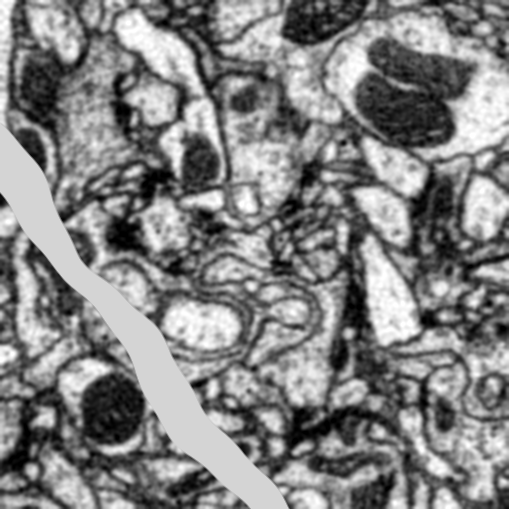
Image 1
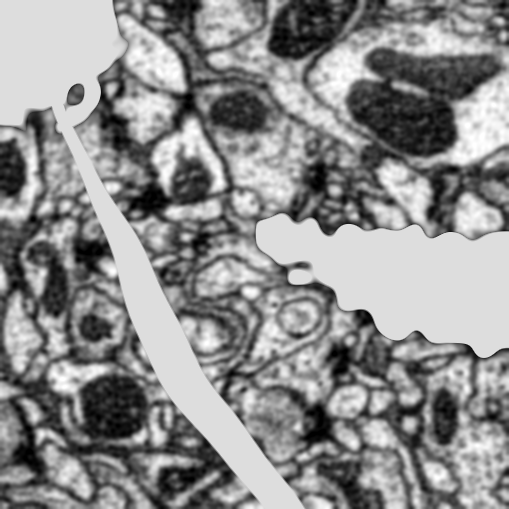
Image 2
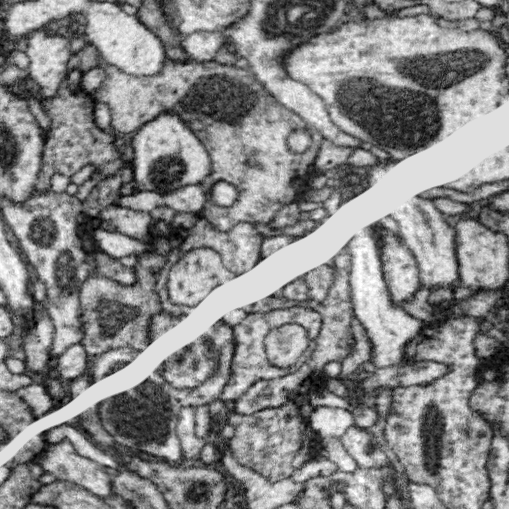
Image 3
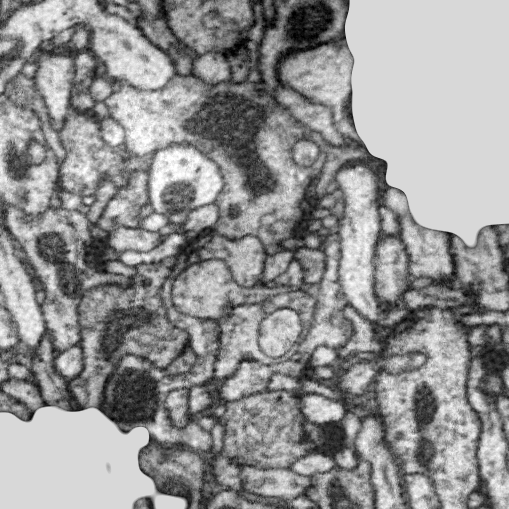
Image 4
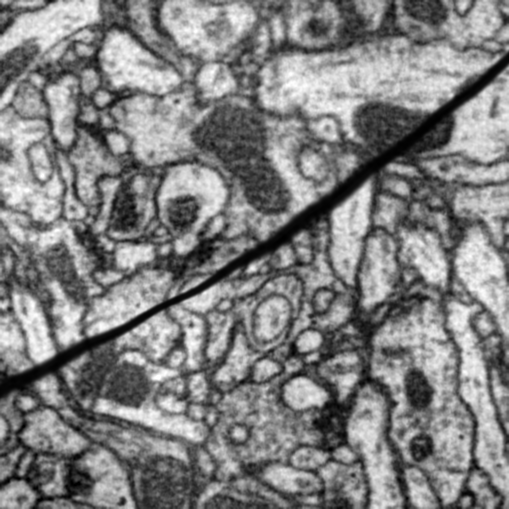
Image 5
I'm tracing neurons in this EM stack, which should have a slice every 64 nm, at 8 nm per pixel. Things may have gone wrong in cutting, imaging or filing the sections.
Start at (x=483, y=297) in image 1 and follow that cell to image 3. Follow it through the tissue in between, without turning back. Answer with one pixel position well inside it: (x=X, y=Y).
(x=443, y=444)

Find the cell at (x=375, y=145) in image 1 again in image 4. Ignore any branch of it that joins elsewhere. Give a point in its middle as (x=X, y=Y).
(x=428, y=243)

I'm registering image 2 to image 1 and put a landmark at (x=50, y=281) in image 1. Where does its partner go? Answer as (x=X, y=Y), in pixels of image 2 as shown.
(x=41, y=284)

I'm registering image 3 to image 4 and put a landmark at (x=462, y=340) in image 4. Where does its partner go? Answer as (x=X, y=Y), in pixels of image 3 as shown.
(x=471, y=355)

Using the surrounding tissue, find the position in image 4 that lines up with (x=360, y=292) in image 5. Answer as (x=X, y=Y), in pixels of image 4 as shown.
(x=372, y=309)

